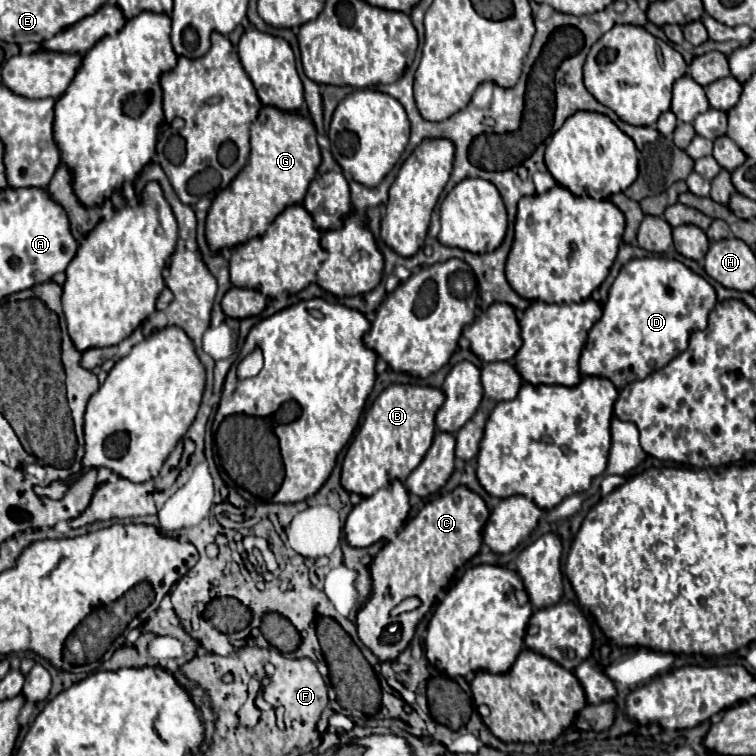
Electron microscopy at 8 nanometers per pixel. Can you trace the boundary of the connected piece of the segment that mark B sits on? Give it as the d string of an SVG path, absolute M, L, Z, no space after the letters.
M390 384L368 408L358 434L346 450L342 464L342 486L352 497L352 508L394 480L406 480L428 452L436 426L434 416L444 404L444 392L434 386Z

